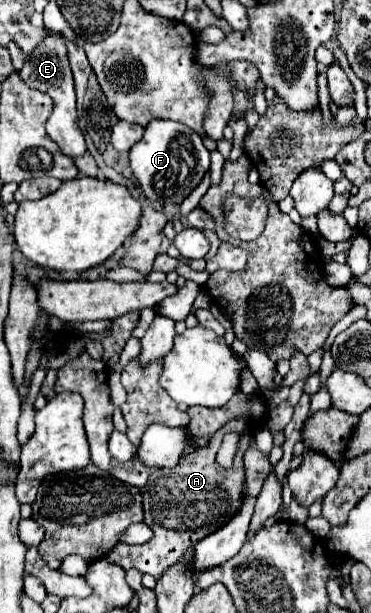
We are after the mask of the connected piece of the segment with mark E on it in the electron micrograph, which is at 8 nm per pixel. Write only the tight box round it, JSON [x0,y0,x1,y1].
[18,30,86,156]

